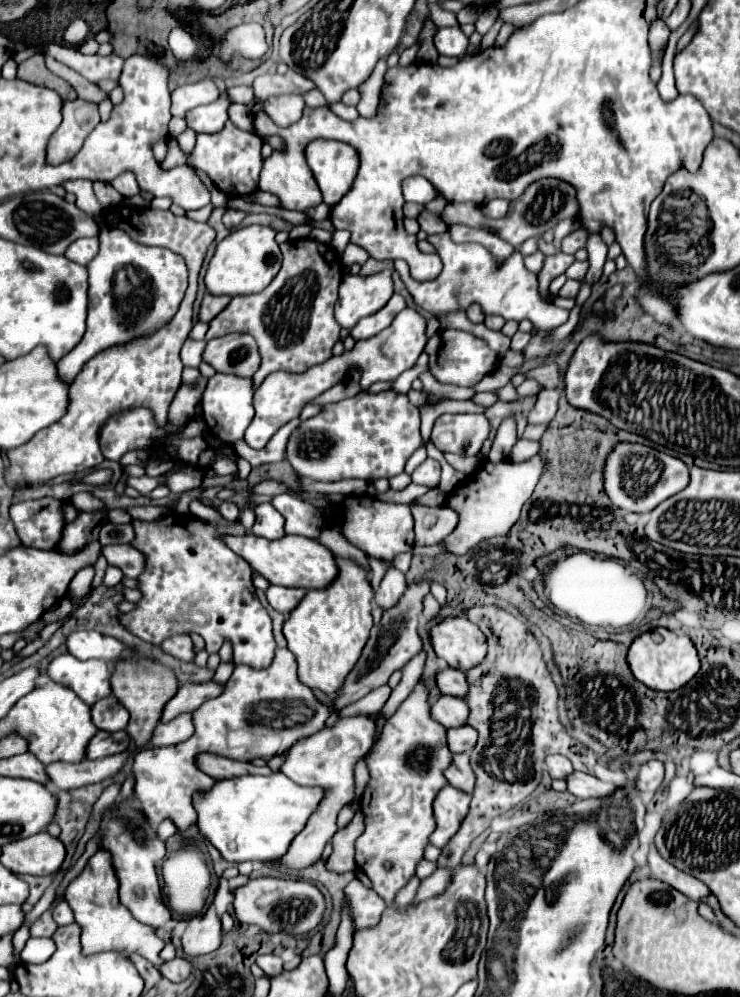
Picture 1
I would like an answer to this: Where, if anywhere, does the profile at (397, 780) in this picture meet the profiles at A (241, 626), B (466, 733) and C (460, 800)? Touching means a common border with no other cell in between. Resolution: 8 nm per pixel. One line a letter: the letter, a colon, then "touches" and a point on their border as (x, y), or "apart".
A: apart
B: touches (446, 742)
C: touches (432, 811)

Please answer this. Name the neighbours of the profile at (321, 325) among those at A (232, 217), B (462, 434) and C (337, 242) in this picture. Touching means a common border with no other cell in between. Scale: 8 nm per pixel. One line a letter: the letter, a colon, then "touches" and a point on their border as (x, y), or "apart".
A: apart
B: apart
C: touches (334, 251)

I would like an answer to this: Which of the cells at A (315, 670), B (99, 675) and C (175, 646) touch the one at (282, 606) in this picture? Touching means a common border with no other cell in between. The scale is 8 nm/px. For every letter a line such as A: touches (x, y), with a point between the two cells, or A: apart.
A: touches (297, 604)
B: apart
C: apart

